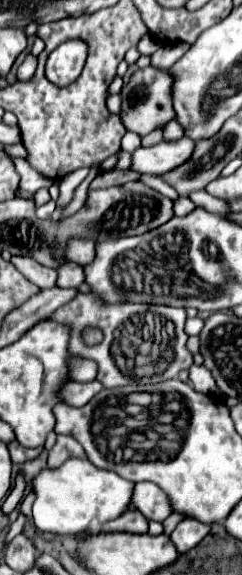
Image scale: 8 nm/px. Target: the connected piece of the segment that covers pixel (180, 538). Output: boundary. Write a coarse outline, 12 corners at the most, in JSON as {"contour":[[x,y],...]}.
{"contour":[[184,518],[170,540],[184,554],[210,532],[208,524]]}

